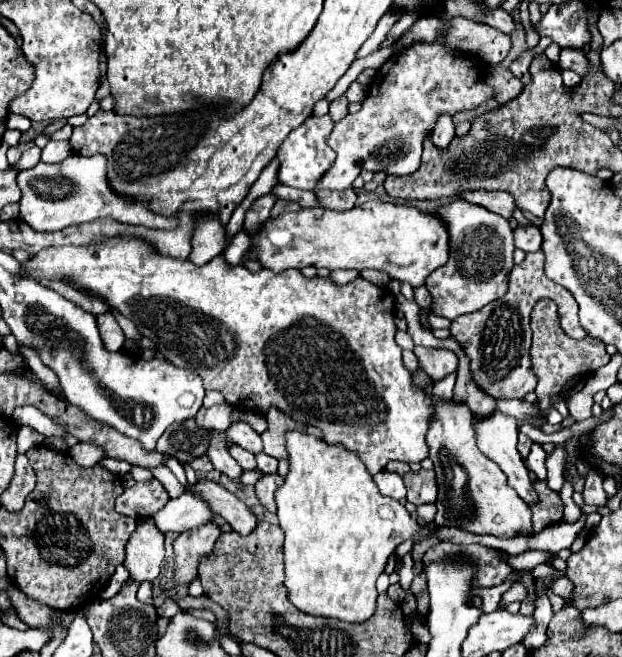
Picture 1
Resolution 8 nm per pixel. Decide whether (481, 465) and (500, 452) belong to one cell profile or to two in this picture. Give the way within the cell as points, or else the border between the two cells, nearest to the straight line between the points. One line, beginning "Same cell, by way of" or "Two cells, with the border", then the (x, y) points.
Two cells, with the border (473, 416), (473, 428), (478, 447), (486, 457), (495, 461), (504, 470), (510, 487), (514, 488), (514, 491), (530, 506)

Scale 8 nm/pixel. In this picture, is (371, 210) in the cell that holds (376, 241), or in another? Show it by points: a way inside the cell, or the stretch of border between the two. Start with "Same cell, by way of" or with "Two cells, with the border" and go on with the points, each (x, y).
Same cell, by way of (368, 226)

